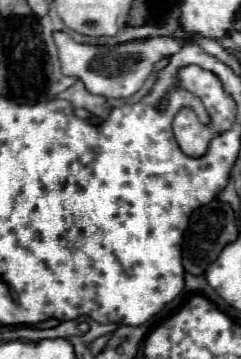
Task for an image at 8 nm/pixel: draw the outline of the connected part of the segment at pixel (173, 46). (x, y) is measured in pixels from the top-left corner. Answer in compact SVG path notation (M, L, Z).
M56 32L54 42L58 46L58 56L62 62L62 72L66 76L76 76L80 78L86 88L94 94L100 96L110 96L110 98L128 98L134 92L138 92L152 72L154 64L162 56L170 56L182 48L182 44L174 38L150 38L144 42L128 42L120 46L88 46L88 44L76 44L68 34Z

